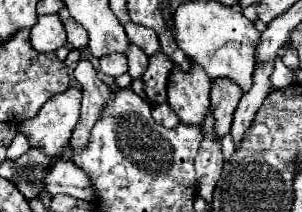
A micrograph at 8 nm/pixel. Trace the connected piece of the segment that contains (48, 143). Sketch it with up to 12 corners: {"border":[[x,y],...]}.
{"border":[[81,88],[53,96],[21,124],[49,156],[69,142],[81,116]]}

